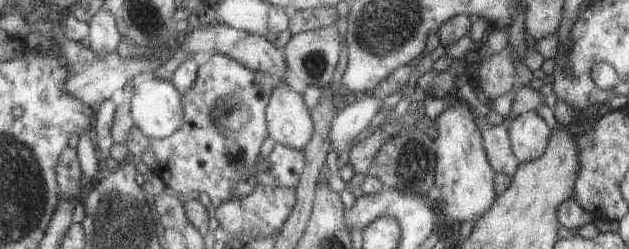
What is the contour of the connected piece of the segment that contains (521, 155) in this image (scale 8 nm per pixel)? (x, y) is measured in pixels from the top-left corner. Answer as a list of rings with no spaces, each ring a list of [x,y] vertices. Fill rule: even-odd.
[[[524,112],[508,120],[510,150],[520,164],[536,160],[546,152],[550,142],[550,128],[536,112]]]

